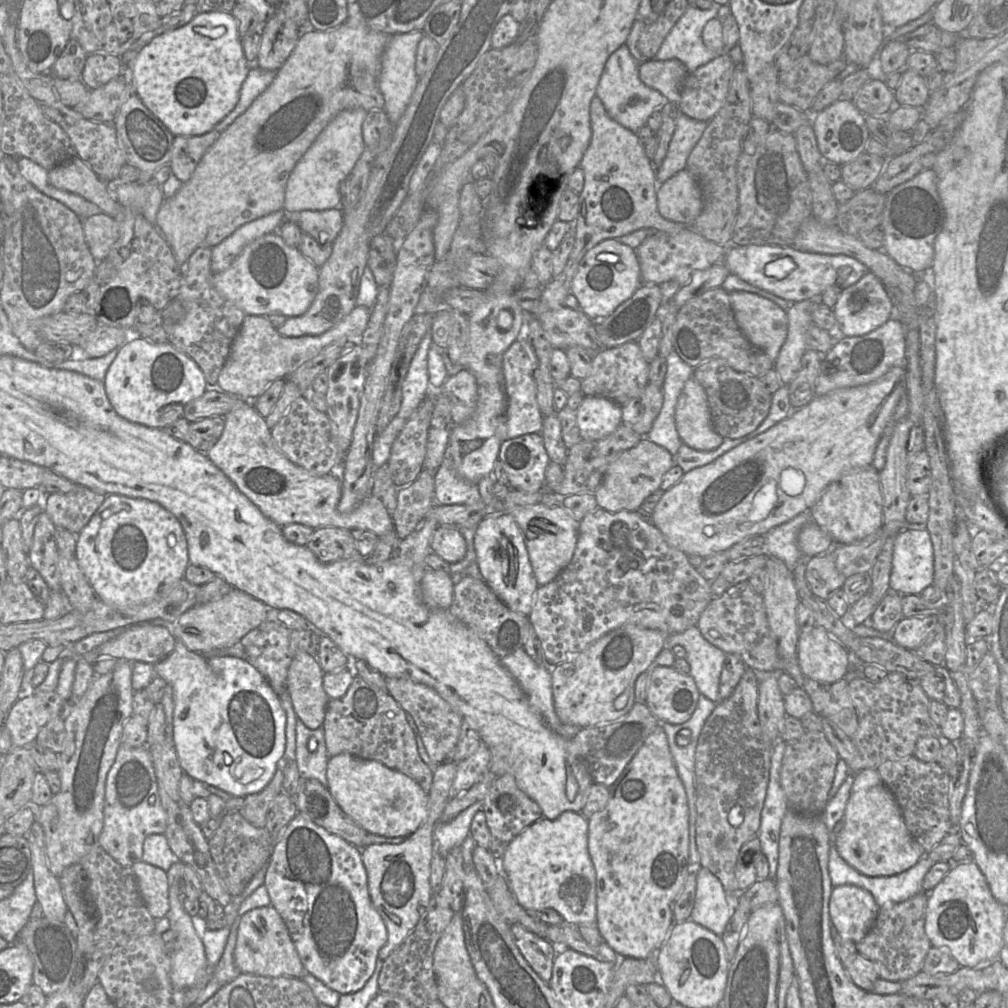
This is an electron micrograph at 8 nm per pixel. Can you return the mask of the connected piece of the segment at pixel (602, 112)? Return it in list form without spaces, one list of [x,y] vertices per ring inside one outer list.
[[[597,95],[591,101],[590,122],[592,128],[591,142],[579,165],[584,172],[585,181],[583,190],[579,194],[580,213],[576,222],[574,222],[575,245],[562,273],[553,278],[547,285],[542,286],[541,301],[550,309],[556,309],[564,305],[565,298],[571,293],[572,281],[582,258],[599,242],[605,239],[617,239],[639,229],[676,234],[687,226],[669,221],[661,216],[657,208],[656,190],[659,184],[656,181],[656,168],[647,157],[644,145],[640,143],[636,133],[623,127],[608,115]]]

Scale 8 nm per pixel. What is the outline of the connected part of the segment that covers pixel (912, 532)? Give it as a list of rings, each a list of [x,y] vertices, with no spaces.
[[[909,525],[894,540],[890,591],[919,595],[933,584],[934,555],[925,525]]]

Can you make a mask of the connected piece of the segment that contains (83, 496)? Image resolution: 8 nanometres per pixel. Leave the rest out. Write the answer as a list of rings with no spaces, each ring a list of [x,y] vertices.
[[[77,485],[66,494],[44,494],[42,509],[55,527],[63,527],[78,535],[106,498],[105,494]]]

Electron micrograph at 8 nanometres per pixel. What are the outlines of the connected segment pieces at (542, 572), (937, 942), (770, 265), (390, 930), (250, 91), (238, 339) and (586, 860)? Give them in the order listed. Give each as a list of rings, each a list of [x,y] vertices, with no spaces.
[[[491,475],[481,478],[477,488],[482,501],[495,508],[497,513],[509,513],[521,529],[533,573],[539,586],[553,581],[571,562],[578,542],[580,521],[578,521],[562,505],[554,508],[539,503],[530,506],[519,506],[511,510],[501,510],[501,500],[493,494],[493,485],[497,481]]]
[[[975,862],[951,864],[943,880],[928,894],[925,932],[933,947],[948,951],[961,967],[975,968],[999,958],[1006,908],[993,897]]]
[[[730,245],[723,263],[731,274],[790,303],[808,299],[819,299],[827,288],[834,285],[841,289],[846,289],[859,281],[868,272],[868,268],[863,263],[851,256],[803,252],[793,246]]]
[[[447,761],[439,764],[433,772],[428,794],[428,812],[419,828],[400,844],[371,844],[361,849],[361,859],[367,873],[367,884],[371,902],[383,919],[387,930],[387,941],[378,952],[384,961],[417,925],[422,910],[432,897],[430,886],[430,864],[433,857],[433,829],[450,799],[450,788],[457,771],[457,763]]]
[[[252,64],[247,77],[242,84],[237,104],[215,125],[214,129],[219,133],[225,130],[239,115],[250,107],[253,101],[262,92],[267,89],[273,82],[275,76],[276,71],[264,70]]]
[[[356,306],[339,323],[316,336],[283,337],[266,316],[246,315],[233,340],[229,356],[219,374],[217,386],[227,394],[244,400],[257,399],[275,380],[286,379],[302,364],[342,337],[361,337],[367,328],[371,308]]]
[[[565,811],[555,820],[548,820],[542,817],[516,836],[506,848],[501,859],[496,860],[498,860],[498,875],[505,875],[516,901],[527,912],[539,912],[546,908],[552,908],[569,924],[596,923],[596,872],[588,852],[588,819],[581,813]]]

